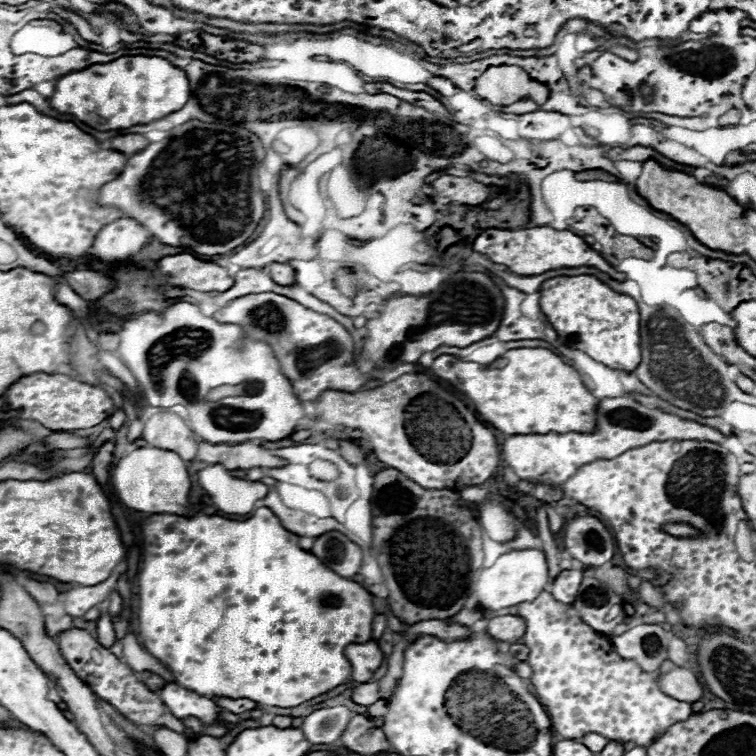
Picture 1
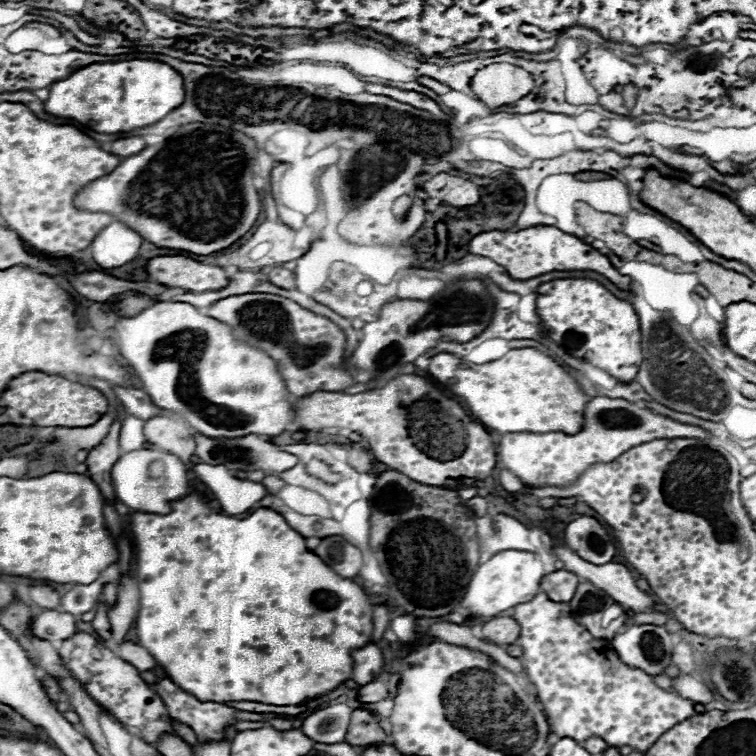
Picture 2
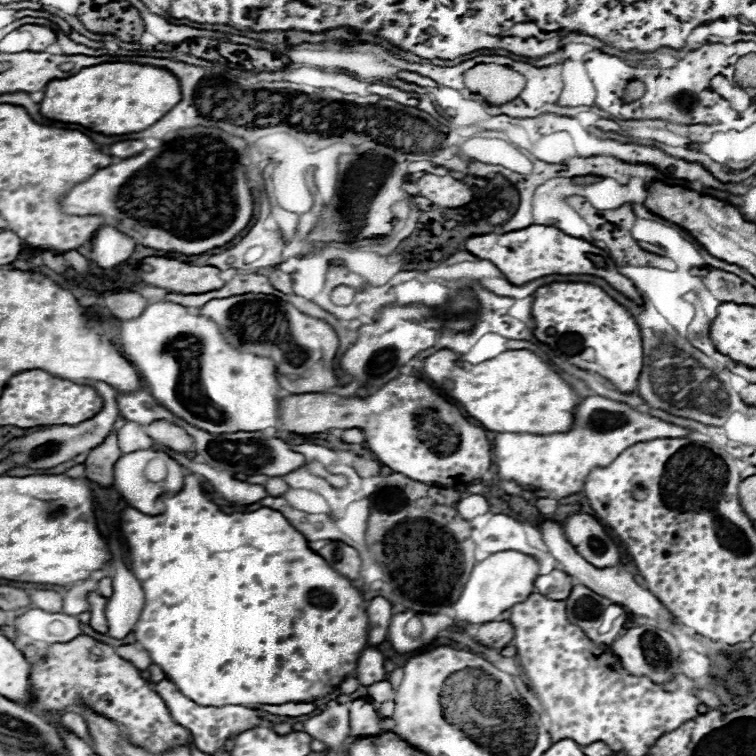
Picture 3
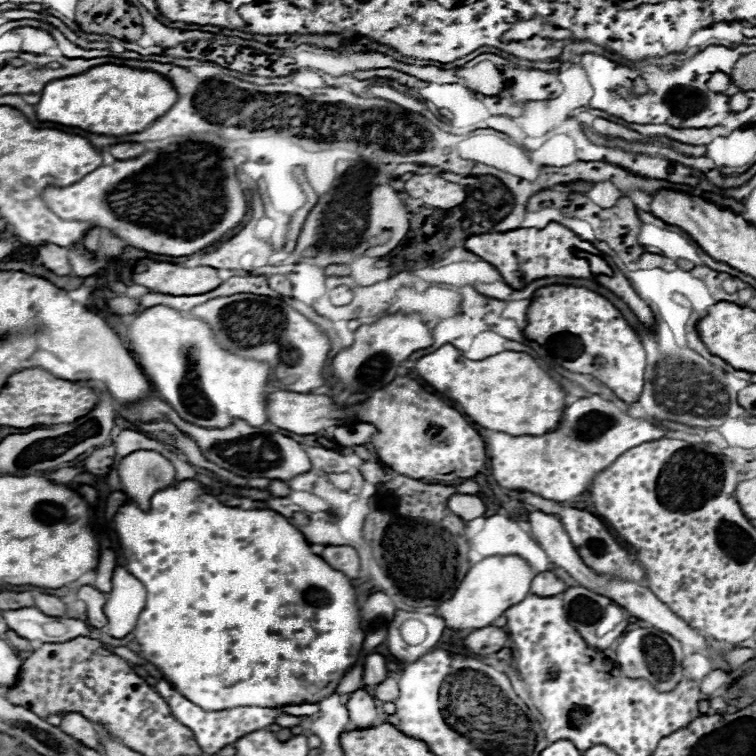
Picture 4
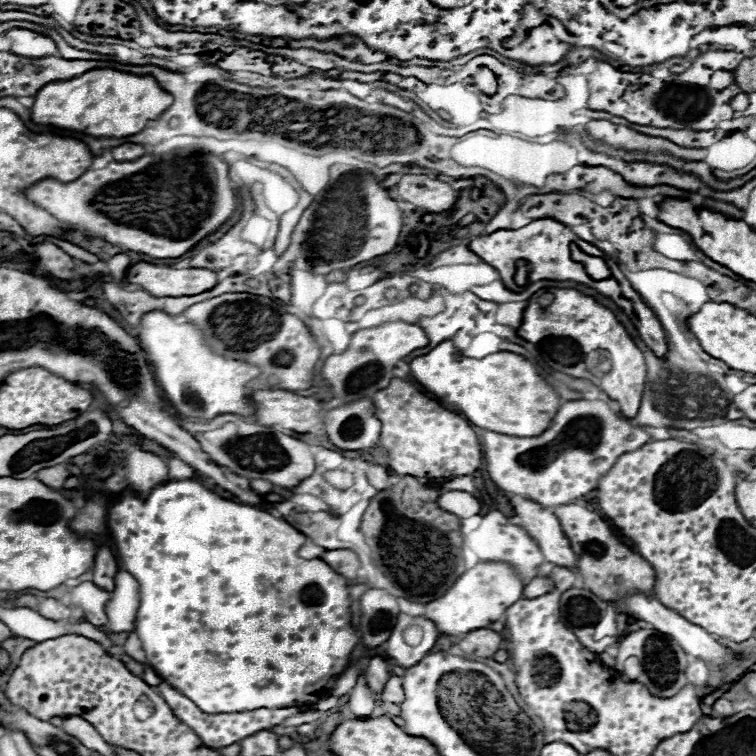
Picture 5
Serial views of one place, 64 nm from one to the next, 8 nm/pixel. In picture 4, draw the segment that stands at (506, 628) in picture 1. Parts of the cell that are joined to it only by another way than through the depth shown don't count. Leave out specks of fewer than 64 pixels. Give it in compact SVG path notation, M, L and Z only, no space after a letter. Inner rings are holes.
M484 626L480 630L474 630L470 632L462 646L464 650L468 650L470 654L476 654L476 656L488 656L488 654L494 654L498 650L502 650L508 642L508 632L504 628L496 628L496 626Z

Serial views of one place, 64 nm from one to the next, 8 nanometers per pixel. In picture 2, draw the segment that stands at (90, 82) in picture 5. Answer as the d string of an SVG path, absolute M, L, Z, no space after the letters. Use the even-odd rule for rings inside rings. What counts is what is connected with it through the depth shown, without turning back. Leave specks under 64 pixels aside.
M126 60L90 64L64 80L52 82L44 112L58 118L72 118L102 134L118 134L150 126L182 102L184 82L174 68L154 60Z

